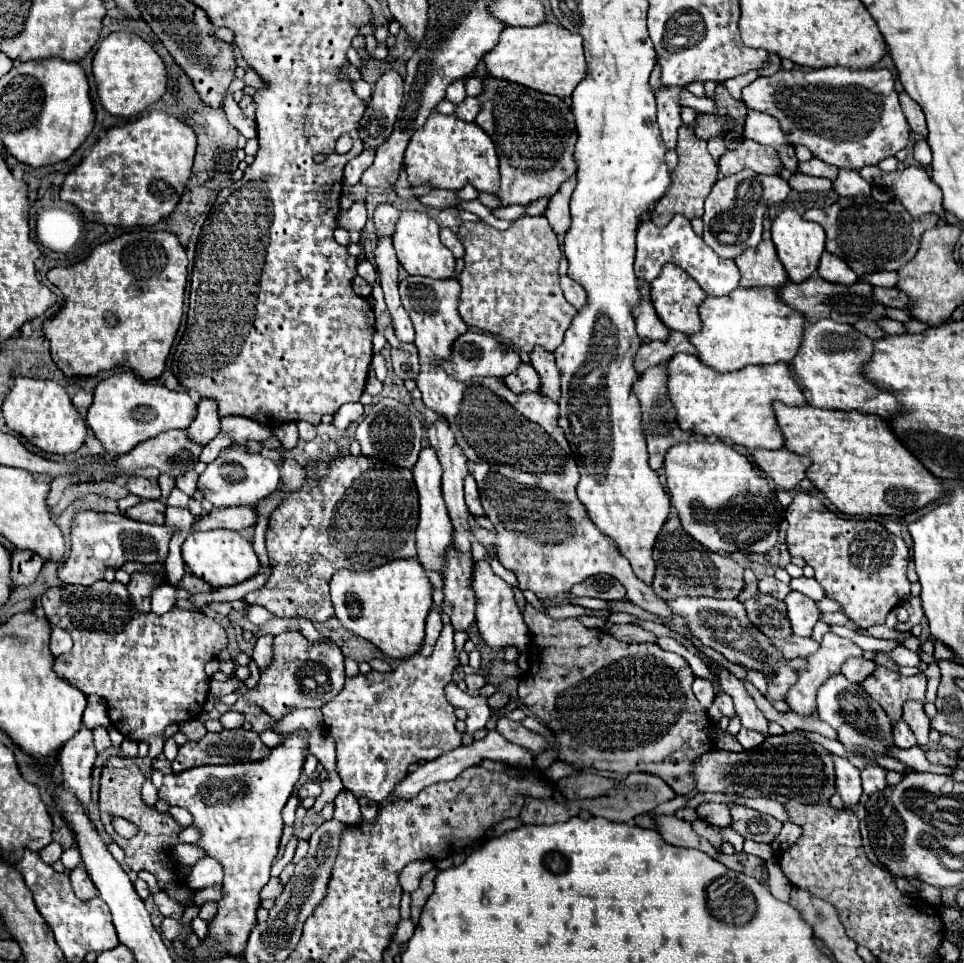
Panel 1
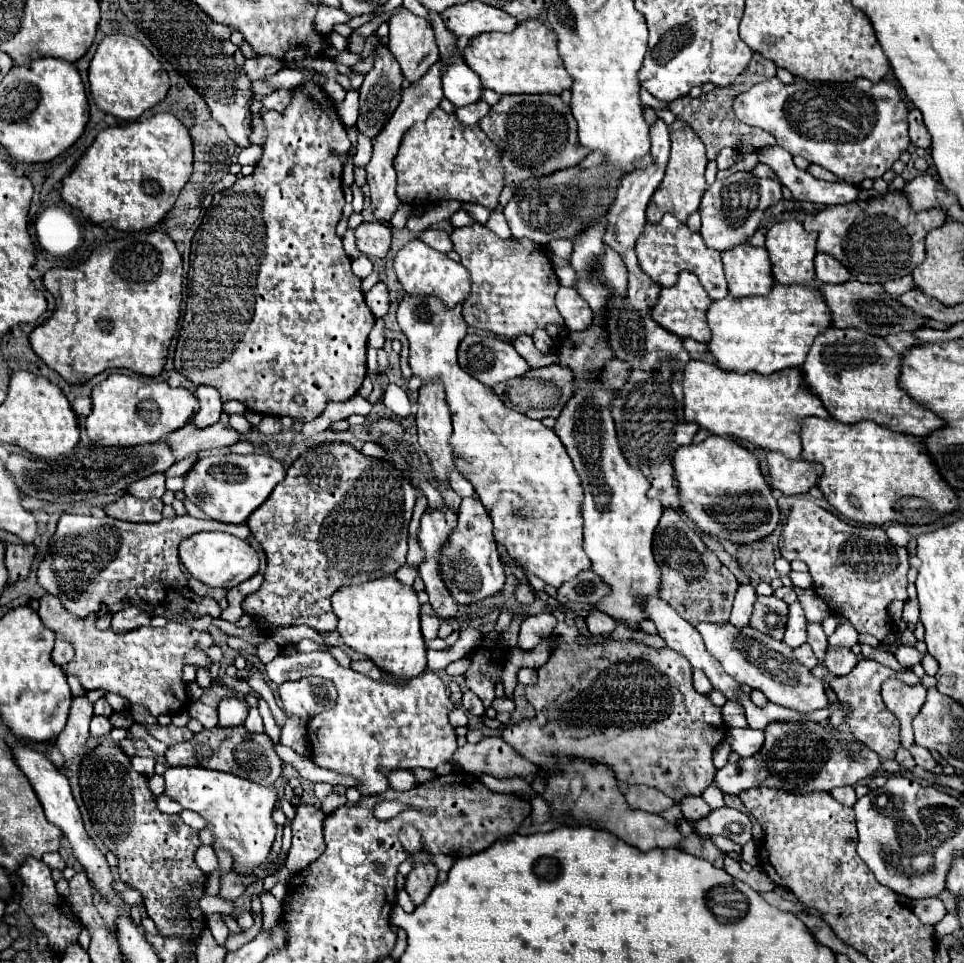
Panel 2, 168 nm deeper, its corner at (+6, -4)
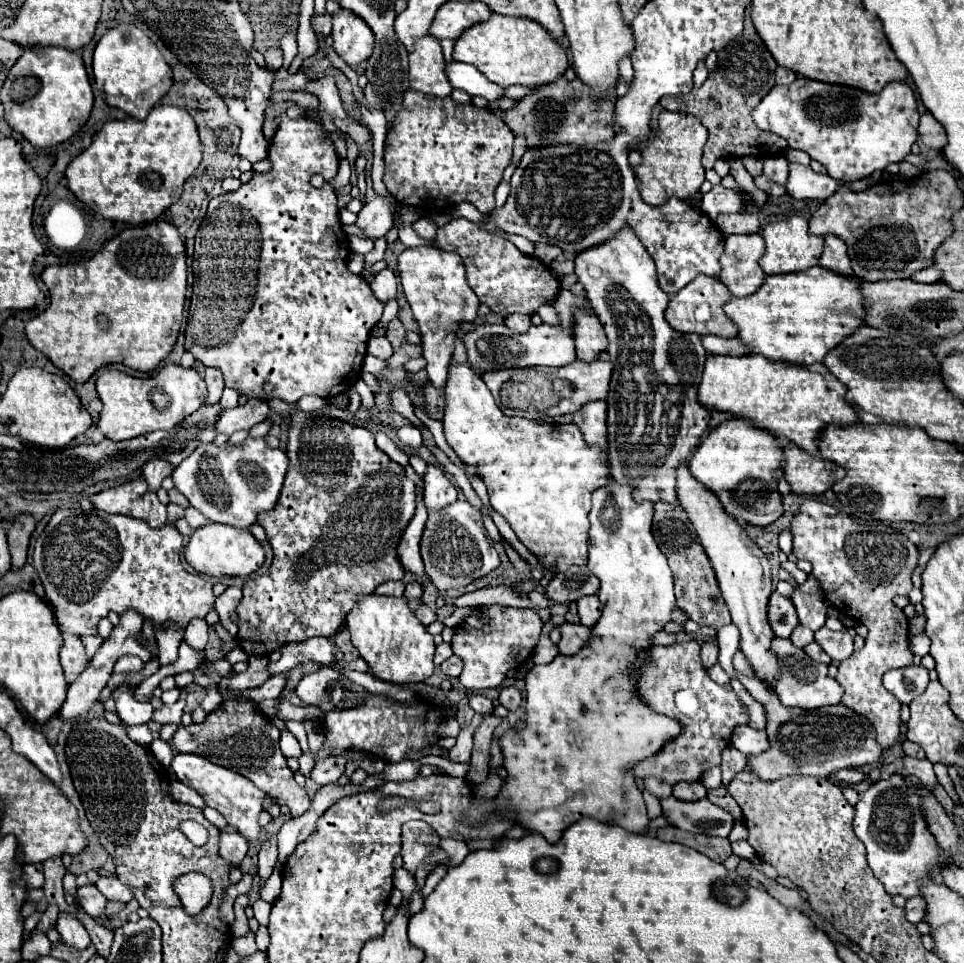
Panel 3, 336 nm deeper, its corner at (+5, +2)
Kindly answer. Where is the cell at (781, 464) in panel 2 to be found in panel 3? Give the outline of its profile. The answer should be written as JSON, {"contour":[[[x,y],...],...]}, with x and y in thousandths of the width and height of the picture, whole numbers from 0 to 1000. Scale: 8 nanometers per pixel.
{"contour":[[[814,464],[814,483],[812,491],[823,512],[829,514],[852,514],[864,506],[866,499],[877,495],[877,487],[852,477],[841,475],[829,464]]]}

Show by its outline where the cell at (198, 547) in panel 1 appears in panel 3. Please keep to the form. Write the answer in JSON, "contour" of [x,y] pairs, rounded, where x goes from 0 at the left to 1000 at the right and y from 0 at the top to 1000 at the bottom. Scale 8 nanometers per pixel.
{"contour":[[[215,543],[213,547],[202,549],[200,556],[196,558],[192,566],[192,580],[204,595],[229,601],[229,599],[246,599],[246,597],[254,599],[265,595],[273,587],[275,574],[271,564],[258,551],[250,551],[227,543]]]}

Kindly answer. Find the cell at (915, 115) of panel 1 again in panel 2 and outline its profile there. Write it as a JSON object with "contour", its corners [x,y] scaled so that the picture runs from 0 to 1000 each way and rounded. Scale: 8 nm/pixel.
{"contour":[[[948,113],[948,115],[944,115],[942,124],[944,124],[944,144],[946,144],[946,148],[950,153],[965,155],[967,142],[965,142],[965,138],[963,138],[959,126],[956,126],[956,117],[952,113]]]}

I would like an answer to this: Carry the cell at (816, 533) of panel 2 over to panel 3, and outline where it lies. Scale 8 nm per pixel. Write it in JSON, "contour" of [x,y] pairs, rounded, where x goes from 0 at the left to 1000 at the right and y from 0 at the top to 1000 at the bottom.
{"contour":[[[835,518],[831,522],[818,549],[823,553],[823,574],[827,580],[837,580],[843,587],[843,597],[850,603],[856,622],[872,639],[885,641],[901,653],[897,672],[870,688],[866,705],[877,715],[872,730],[904,749],[910,761],[910,772],[916,778],[922,778],[935,767],[935,730],[914,711],[914,703],[922,695],[947,688],[941,641],[926,628],[926,620],[945,614],[945,595],[949,593],[953,572],[930,549],[914,543],[887,543],[879,533],[845,518]]]}

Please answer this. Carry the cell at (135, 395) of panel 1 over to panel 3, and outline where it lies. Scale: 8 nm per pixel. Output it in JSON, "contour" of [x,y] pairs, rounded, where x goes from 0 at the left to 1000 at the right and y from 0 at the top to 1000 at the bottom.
{"contour":[[[173,377],[165,383],[163,391],[152,394],[113,383],[101,391],[101,410],[107,418],[107,425],[99,443],[115,458],[130,458],[163,445],[179,445],[184,439],[188,439],[194,431],[202,429],[212,420],[215,404],[204,385]]]}

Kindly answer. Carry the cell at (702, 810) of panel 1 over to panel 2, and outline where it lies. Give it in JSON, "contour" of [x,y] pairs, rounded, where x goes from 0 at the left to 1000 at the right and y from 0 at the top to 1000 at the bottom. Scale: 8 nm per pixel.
{"contour":[[[710,828],[705,834],[705,840],[707,840],[707,844],[710,844],[710,848],[714,850],[714,853],[724,853],[724,850],[728,850],[728,848],[732,848],[732,844],[737,844],[739,840],[730,834],[730,830],[728,828]]]}

